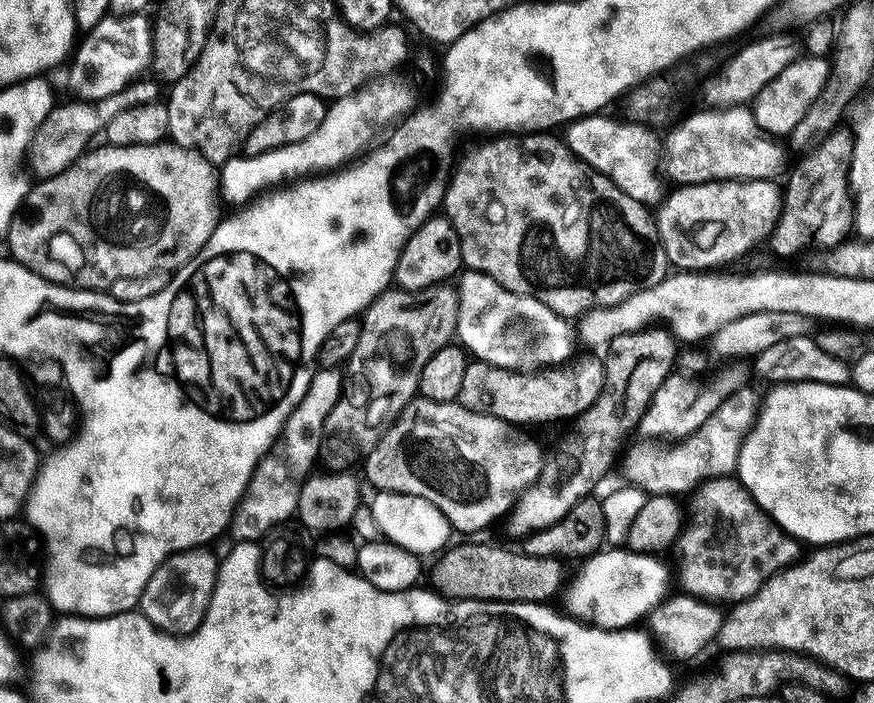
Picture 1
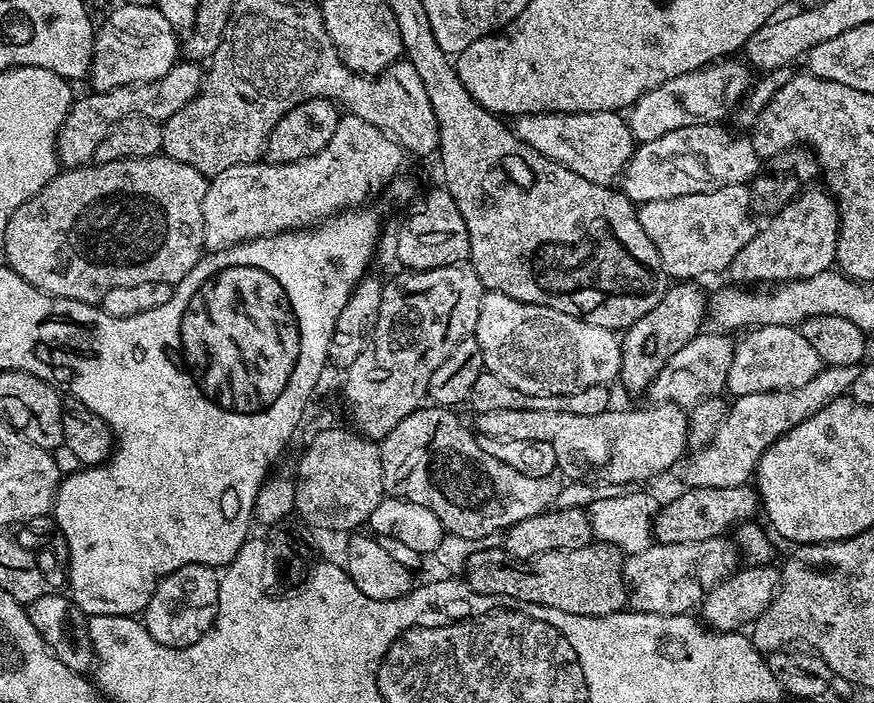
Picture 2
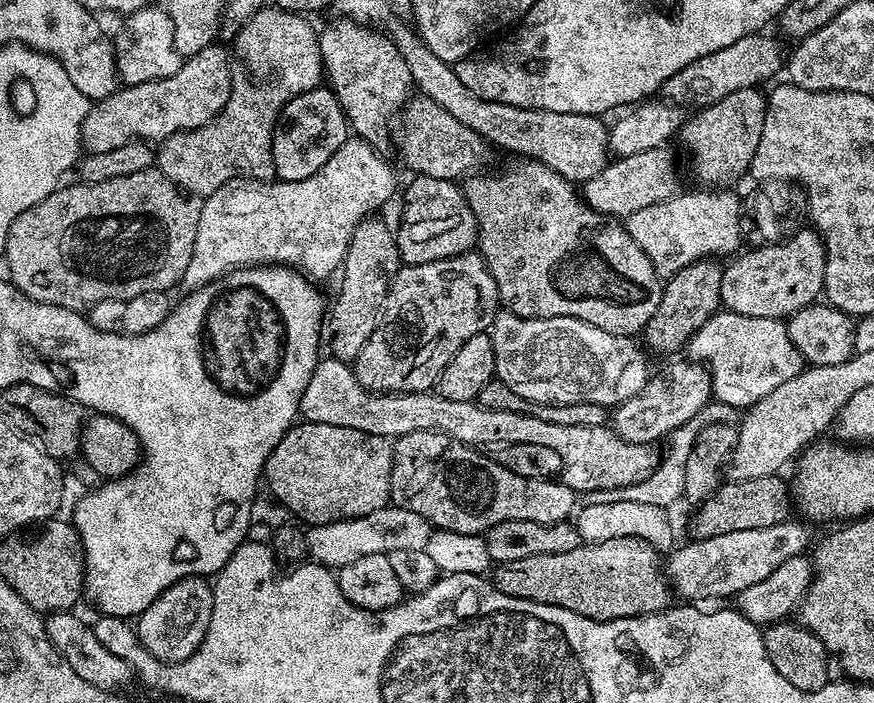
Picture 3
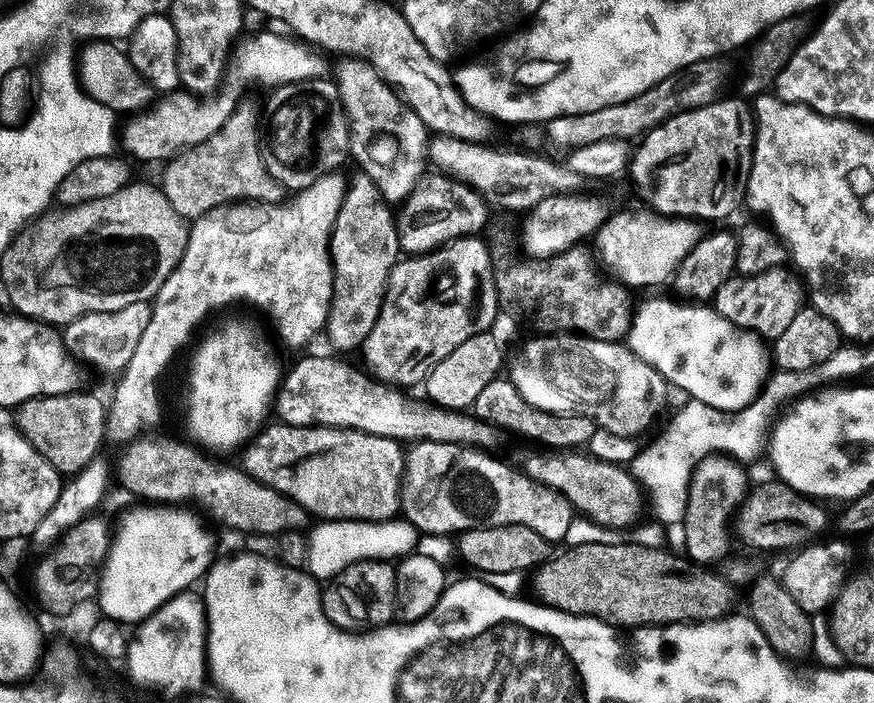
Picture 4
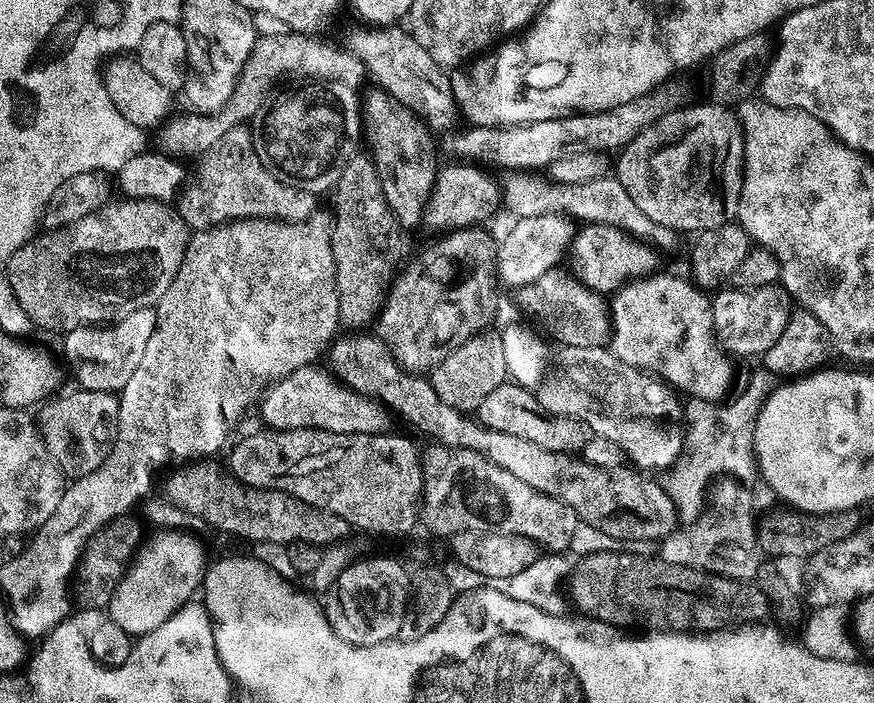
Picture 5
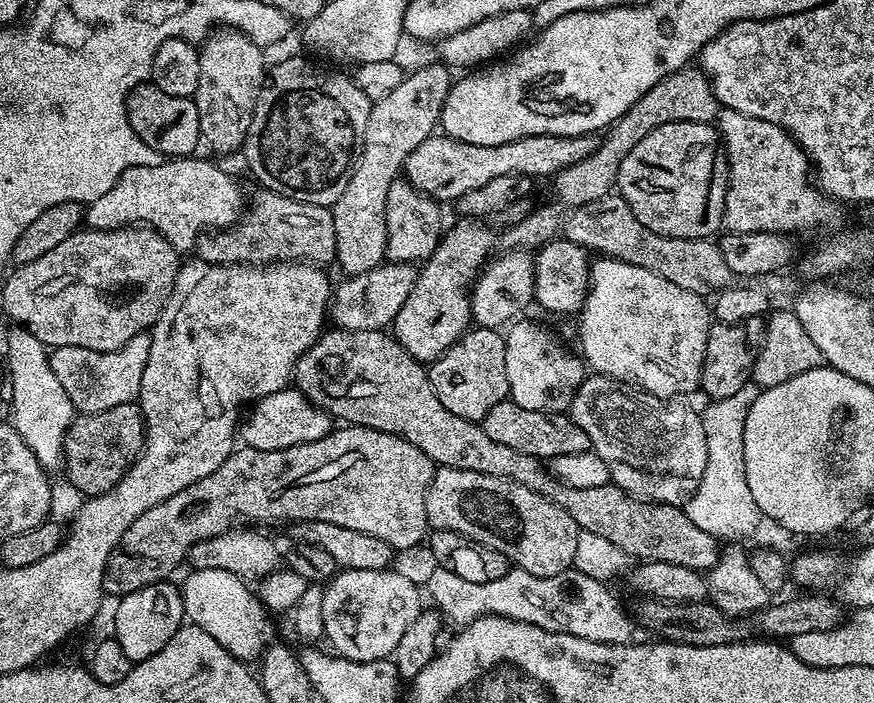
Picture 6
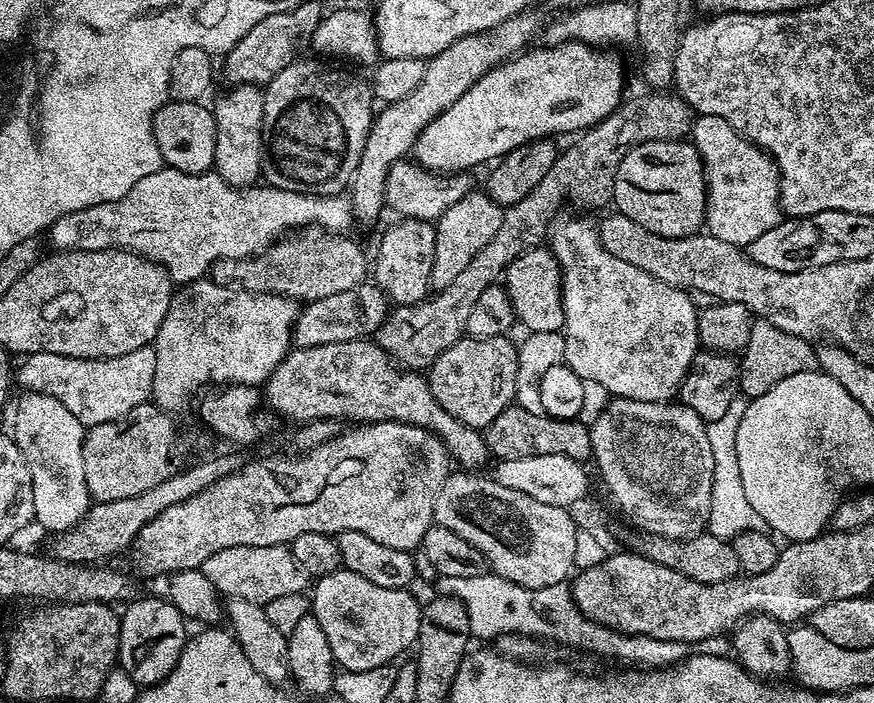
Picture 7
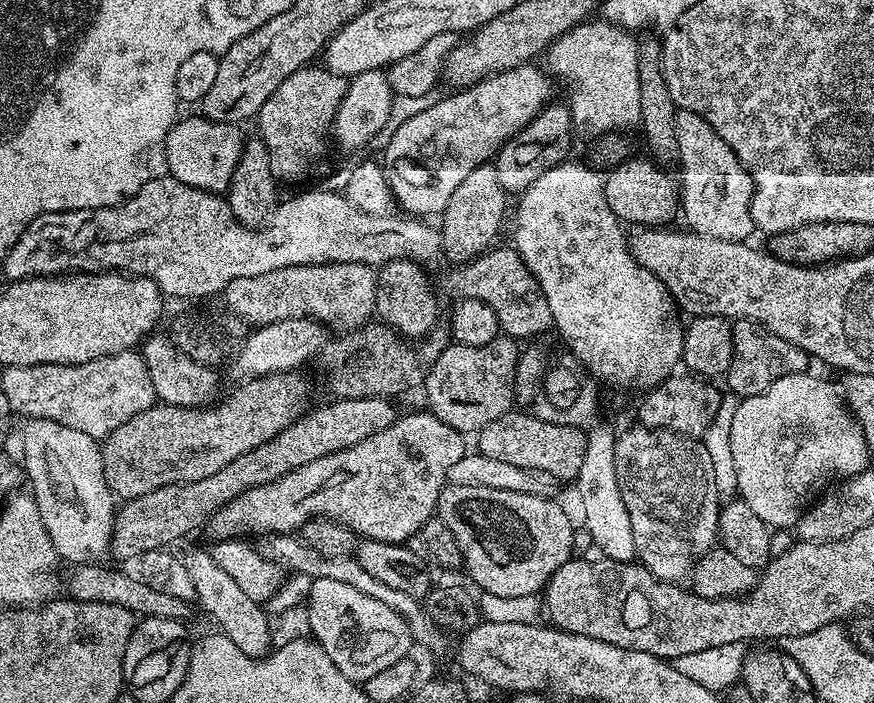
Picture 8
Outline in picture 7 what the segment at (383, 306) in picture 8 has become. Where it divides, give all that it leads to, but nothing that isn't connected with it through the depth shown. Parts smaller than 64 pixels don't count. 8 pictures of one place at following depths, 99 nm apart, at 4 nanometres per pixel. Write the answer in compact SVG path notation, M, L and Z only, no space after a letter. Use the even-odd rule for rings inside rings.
M400 218L384 232L374 256L374 283L393 305L420 304L432 288L436 226L430 220Z

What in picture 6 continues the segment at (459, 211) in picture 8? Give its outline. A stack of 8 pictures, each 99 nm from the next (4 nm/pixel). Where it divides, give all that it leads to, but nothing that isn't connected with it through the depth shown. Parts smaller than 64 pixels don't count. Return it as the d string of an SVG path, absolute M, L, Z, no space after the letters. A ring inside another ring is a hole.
M460 222L452 229L445 231L440 237L438 246L427 260L423 261L419 269L419 276L406 298L405 305L398 310L394 321L394 335L398 343L404 347L414 359L421 362L431 362L440 357L441 352L446 351L454 342L461 340L465 332L469 331L472 324L472 285L476 277L485 267L488 255L494 248L494 232L487 228L484 222Z

